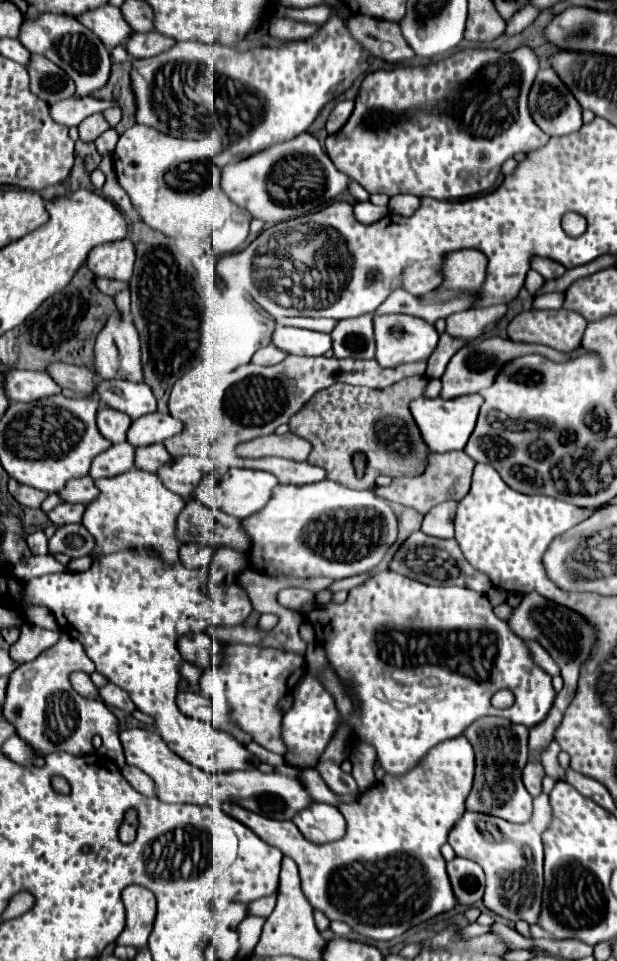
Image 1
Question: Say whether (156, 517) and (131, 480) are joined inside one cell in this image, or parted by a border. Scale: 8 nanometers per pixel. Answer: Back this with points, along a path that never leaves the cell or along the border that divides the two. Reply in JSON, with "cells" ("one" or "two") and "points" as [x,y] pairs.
{"cells":"one","points":[[152,501]]}

